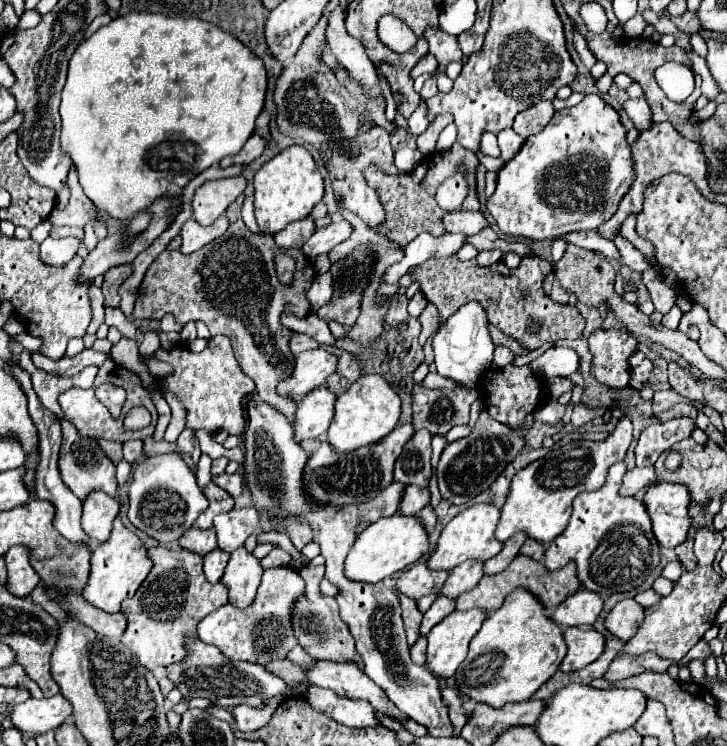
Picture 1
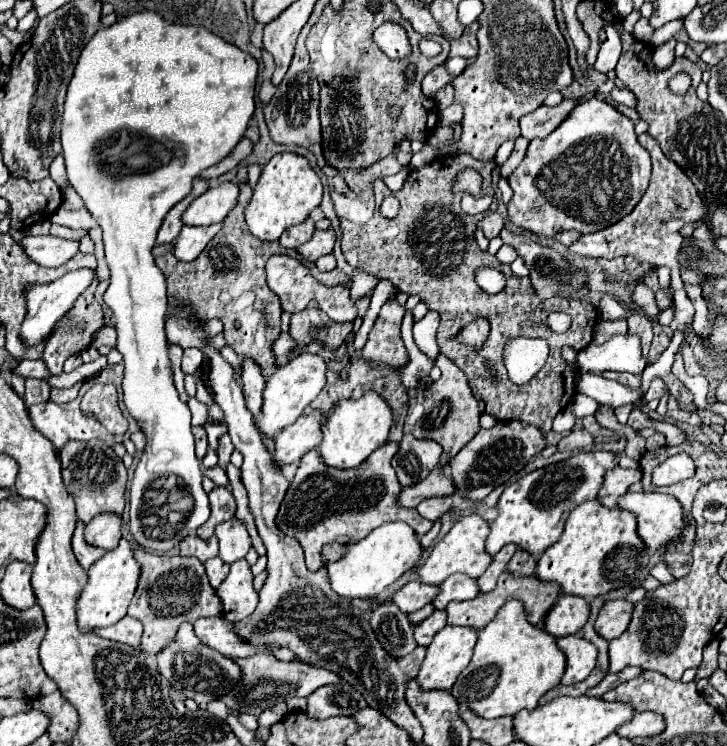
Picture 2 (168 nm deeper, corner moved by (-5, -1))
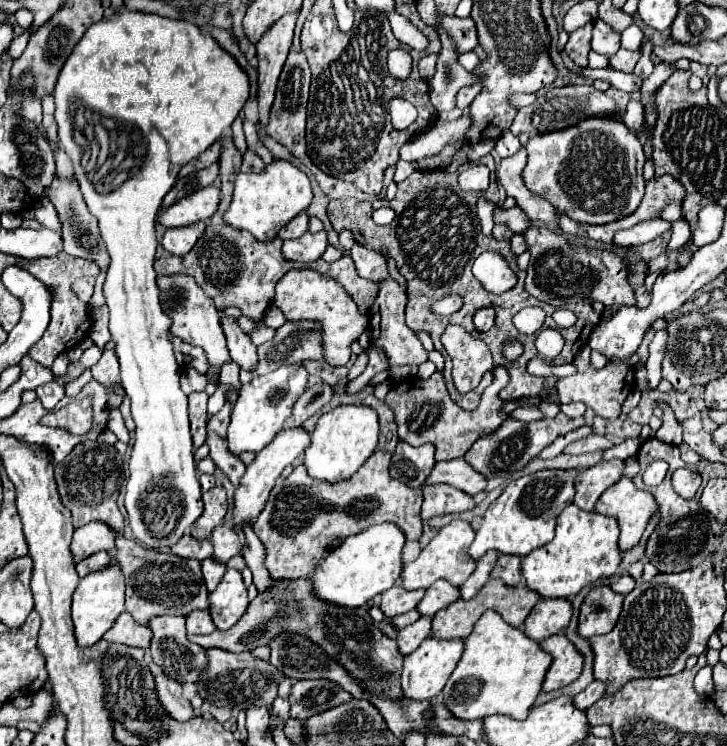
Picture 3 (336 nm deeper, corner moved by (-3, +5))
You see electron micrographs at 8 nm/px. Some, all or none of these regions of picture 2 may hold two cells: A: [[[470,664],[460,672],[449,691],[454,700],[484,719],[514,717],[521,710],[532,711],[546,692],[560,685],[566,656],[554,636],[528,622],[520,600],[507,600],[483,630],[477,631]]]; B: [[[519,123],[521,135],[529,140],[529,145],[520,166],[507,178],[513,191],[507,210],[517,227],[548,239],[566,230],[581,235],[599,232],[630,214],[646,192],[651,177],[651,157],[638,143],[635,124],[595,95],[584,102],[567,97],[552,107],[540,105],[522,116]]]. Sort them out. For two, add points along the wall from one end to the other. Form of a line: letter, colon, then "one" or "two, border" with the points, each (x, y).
A: one
B: two, border (580, 102), (549, 134), (529, 141)

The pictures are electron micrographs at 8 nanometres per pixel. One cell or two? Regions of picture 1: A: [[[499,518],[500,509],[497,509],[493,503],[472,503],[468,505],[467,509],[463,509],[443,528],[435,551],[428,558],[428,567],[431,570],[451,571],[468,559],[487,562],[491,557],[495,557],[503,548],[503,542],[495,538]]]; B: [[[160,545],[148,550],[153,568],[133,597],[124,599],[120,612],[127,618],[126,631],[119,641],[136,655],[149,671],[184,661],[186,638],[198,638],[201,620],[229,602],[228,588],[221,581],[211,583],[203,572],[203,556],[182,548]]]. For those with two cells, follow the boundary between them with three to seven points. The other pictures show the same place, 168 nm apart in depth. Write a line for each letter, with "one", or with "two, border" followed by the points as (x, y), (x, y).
A: one
B: one

